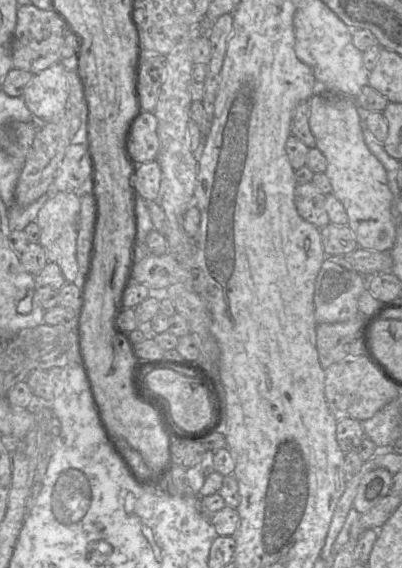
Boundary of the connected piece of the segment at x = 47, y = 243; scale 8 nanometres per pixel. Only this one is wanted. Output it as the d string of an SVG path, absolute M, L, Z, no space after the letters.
M57 192L39 210L34 221L40 229L39 244L45 250L48 263L52 262L59 266L66 283L73 283L78 277L76 240L80 206L79 192Z

